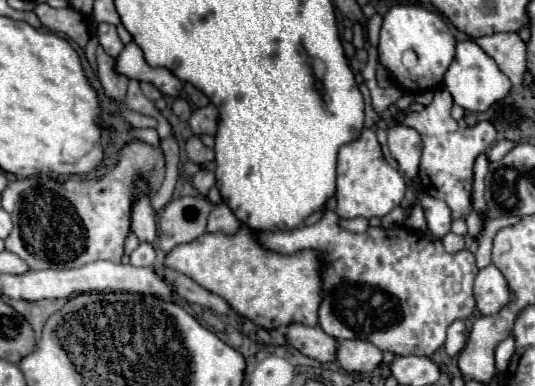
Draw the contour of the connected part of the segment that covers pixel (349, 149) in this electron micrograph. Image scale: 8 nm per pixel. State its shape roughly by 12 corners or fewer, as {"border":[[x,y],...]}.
{"border":[[373,129],[339,149],[337,215],[385,217],[405,195]]}

